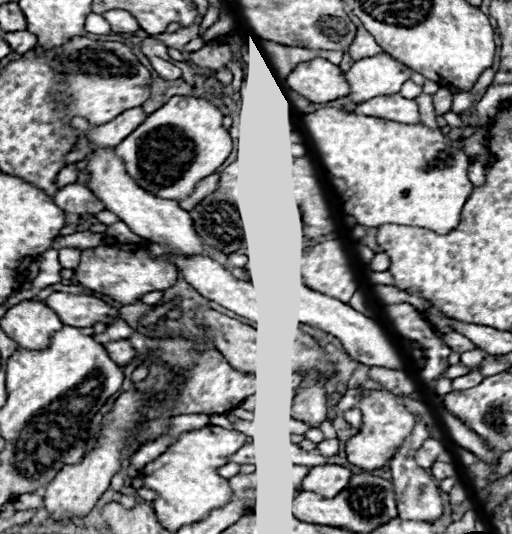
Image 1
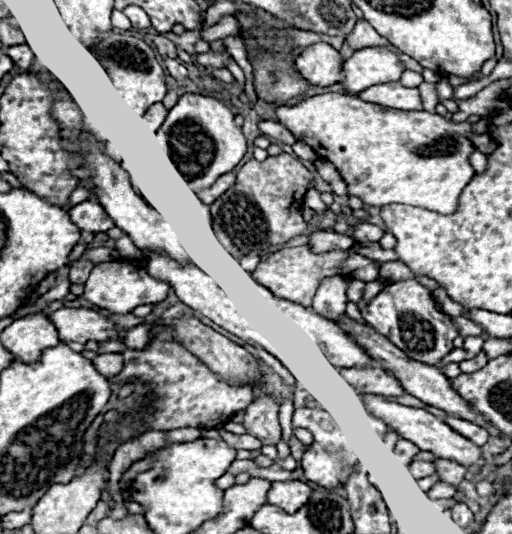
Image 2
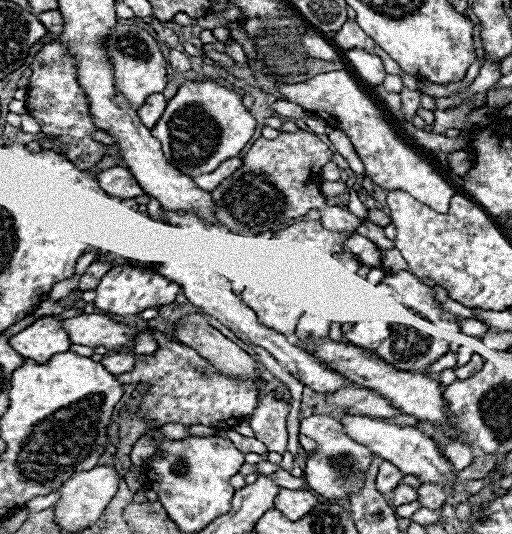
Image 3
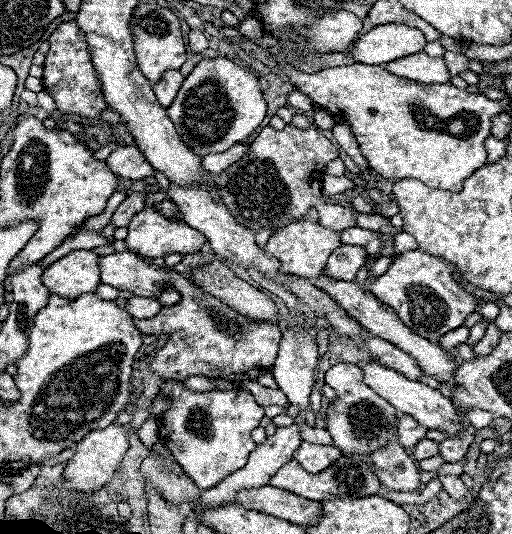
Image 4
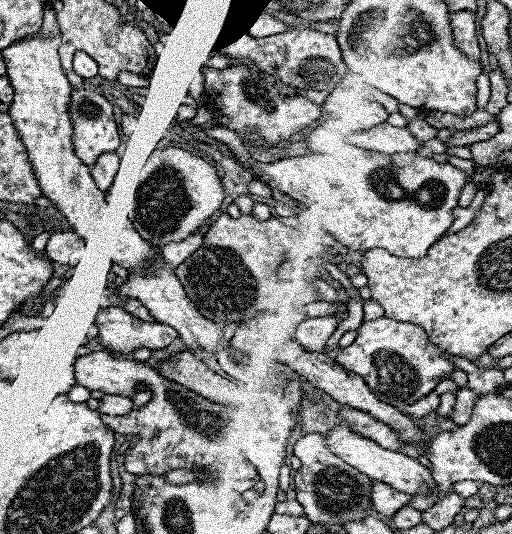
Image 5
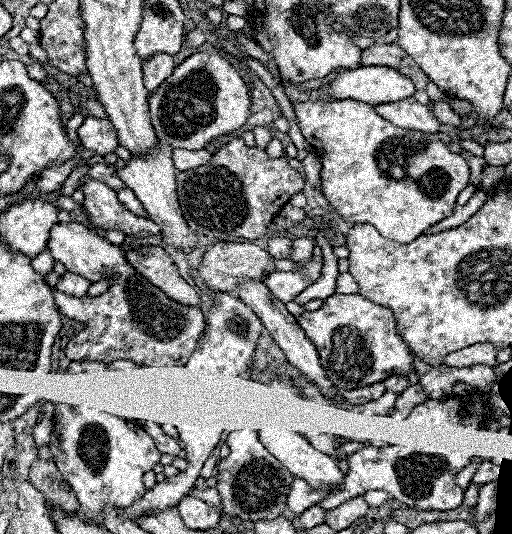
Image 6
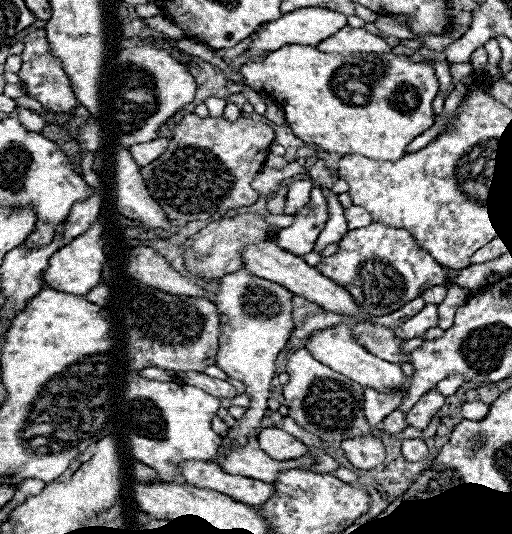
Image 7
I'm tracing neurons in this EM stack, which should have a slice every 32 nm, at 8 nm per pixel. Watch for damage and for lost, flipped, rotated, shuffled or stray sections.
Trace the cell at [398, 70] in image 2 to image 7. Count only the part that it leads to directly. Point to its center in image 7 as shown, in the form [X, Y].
[306, 26]

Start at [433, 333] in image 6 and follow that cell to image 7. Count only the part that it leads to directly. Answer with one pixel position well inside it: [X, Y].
[473, 182]

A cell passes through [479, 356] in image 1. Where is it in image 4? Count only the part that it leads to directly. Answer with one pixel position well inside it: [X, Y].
[478, 330]

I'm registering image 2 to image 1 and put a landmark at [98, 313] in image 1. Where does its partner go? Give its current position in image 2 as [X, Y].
[93, 328]

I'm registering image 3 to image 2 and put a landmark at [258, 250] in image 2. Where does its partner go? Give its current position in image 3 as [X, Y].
[271, 225]

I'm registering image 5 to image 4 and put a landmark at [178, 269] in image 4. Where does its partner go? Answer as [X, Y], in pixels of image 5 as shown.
[149, 365]

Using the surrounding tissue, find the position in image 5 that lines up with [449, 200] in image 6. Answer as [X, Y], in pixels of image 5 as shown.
[451, 206]

